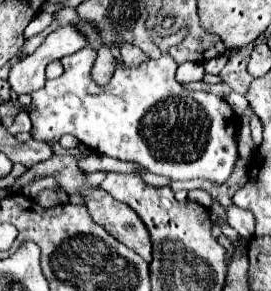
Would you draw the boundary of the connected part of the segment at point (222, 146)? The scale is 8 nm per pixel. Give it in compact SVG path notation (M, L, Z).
M85 47L73 55L61 59L65 73L59 79L49 79L43 89L31 93L33 97L33 137L39 141L55 139L59 141L65 133L75 135L89 149L99 151L121 161L135 161L155 175L167 179L189 181L189 179L209 179L213 183L225 183L231 175L239 153L237 153L237 115L231 107L217 95L205 91L187 91L175 81L177 63L173 57L163 55L159 59L149 59L139 67L115 67L111 83L99 87L91 79L91 67L95 61L95 51Z

